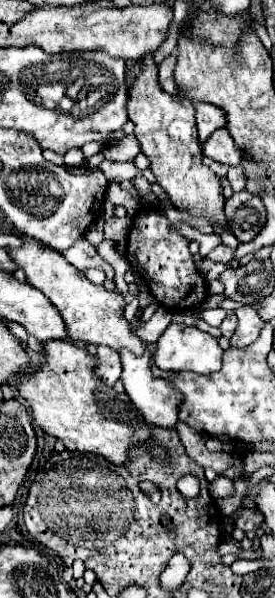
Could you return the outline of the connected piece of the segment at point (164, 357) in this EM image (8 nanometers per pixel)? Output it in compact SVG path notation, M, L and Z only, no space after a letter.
M170 323L166 327L166 331L156 341L154 363L162 371L176 371L176 373L192 371L192 373L208 375L208 373L220 371L220 367L222 367L222 353L224 353L224 349L218 345L218 341L210 333L202 333L196 327Z

